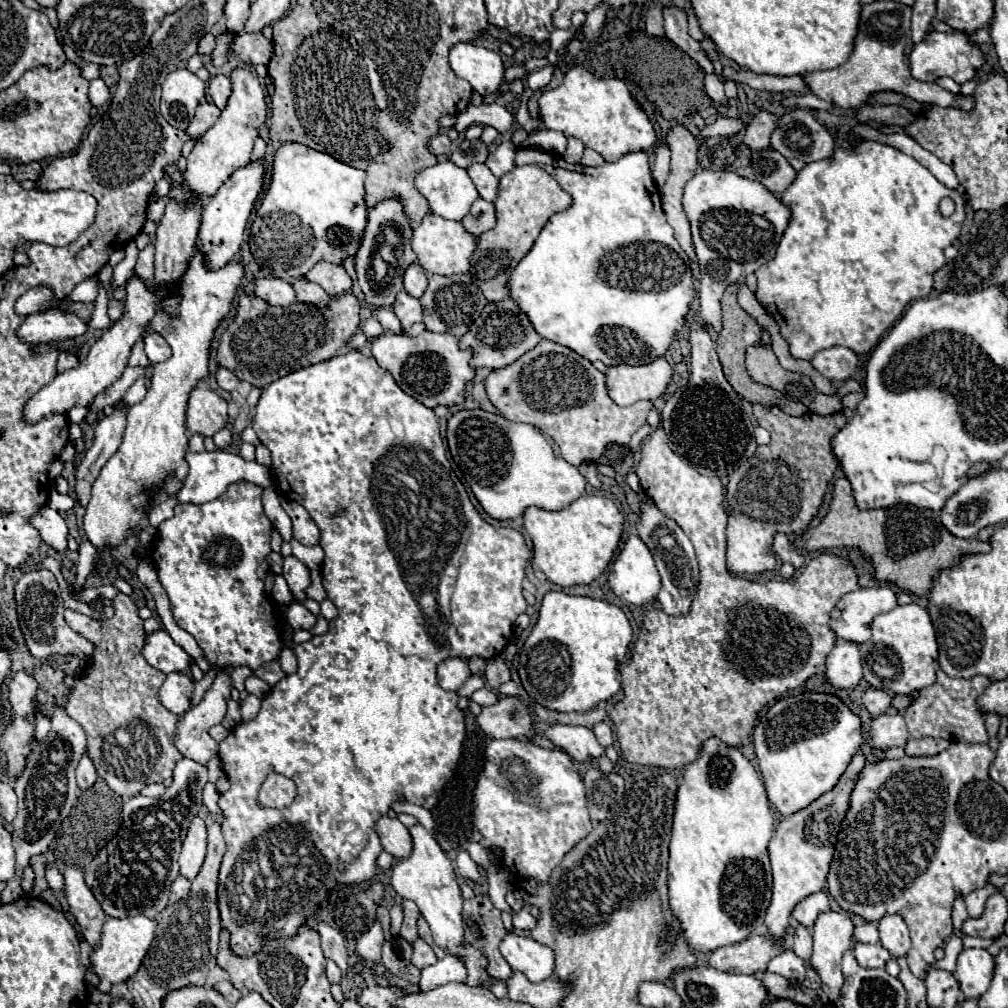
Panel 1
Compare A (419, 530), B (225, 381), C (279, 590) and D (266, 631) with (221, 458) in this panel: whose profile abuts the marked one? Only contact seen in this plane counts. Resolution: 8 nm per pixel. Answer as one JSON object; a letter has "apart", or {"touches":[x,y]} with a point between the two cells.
{"A":{"touches":[272,475]},"B":"apart","C":"apart","D":{"touches":[223,492]}}

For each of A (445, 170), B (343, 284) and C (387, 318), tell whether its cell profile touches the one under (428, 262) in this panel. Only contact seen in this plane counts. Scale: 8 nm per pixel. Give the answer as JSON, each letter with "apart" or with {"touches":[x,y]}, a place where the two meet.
{"A":{"touches":[444,217]},"B":"apart","C":"apart"}

